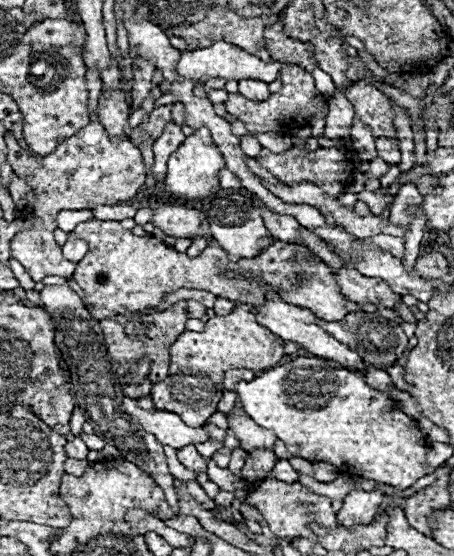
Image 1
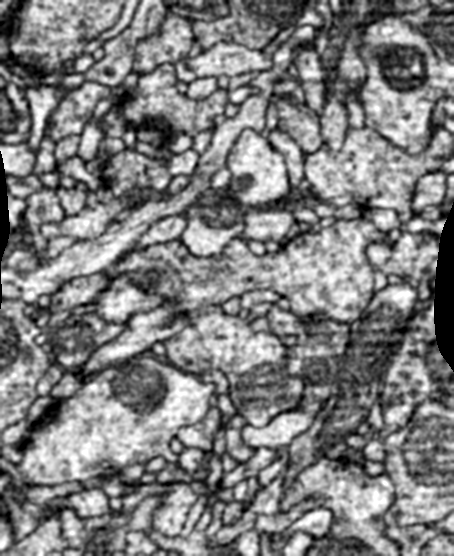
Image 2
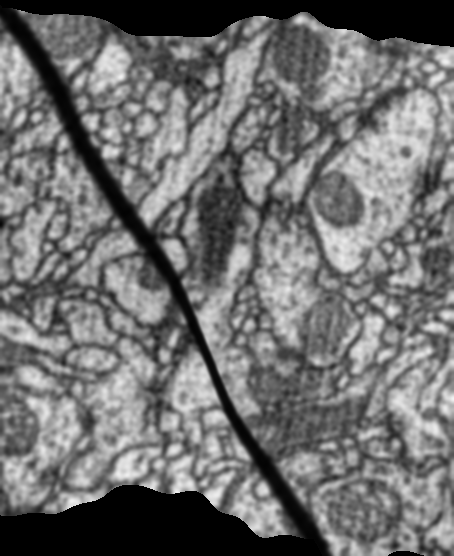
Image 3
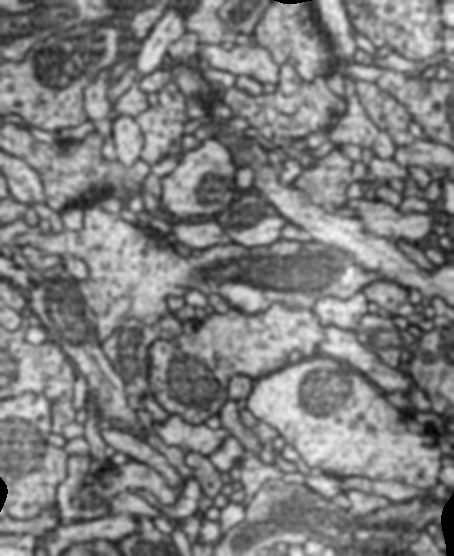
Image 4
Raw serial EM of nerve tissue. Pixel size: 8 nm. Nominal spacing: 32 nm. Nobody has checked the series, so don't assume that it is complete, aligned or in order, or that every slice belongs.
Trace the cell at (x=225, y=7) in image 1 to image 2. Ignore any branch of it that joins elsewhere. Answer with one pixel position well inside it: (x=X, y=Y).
(x=259, y=3)

